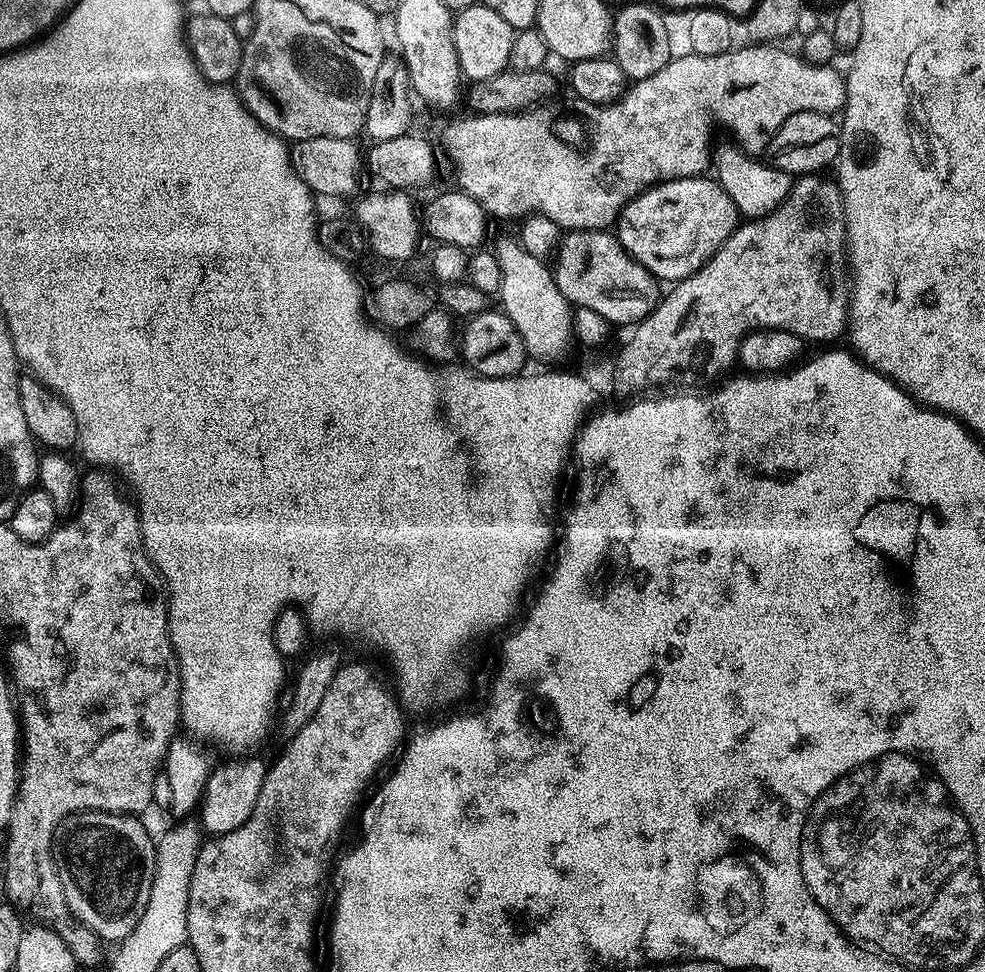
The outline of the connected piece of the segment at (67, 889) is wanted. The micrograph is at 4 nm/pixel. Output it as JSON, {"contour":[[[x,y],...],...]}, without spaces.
{"contour":[[[85,812],[71,821],[72,829],[58,840],[56,868],[60,872],[62,890],[72,913],[87,928],[94,930],[105,942],[125,940],[138,926],[142,910],[150,902],[150,886],[154,882],[157,841],[144,829],[143,819],[136,816],[119,816],[113,812]]]}

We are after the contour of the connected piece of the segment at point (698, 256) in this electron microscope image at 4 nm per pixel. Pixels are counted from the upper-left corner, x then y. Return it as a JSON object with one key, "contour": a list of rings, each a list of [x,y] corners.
{"contour":[[[707,175],[687,176],[681,180],[667,180],[664,184],[652,187],[628,203],[620,211],[614,225],[614,235],[621,246],[637,260],[657,281],[675,282],[685,280],[690,274],[704,267],[712,255],[730,238],[732,231],[741,223],[740,211],[734,206],[730,194],[715,179]]]}

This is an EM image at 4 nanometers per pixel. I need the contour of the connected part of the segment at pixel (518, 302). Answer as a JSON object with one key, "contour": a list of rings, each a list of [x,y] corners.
{"contour":[[[515,235],[504,236],[494,245],[498,266],[502,266],[502,286],[498,293],[502,310],[514,322],[529,353],[535,356],[556,356],[568,340],[573,339],[573,305],[558,290],[553,269],[543,259],[528,253]]]}

